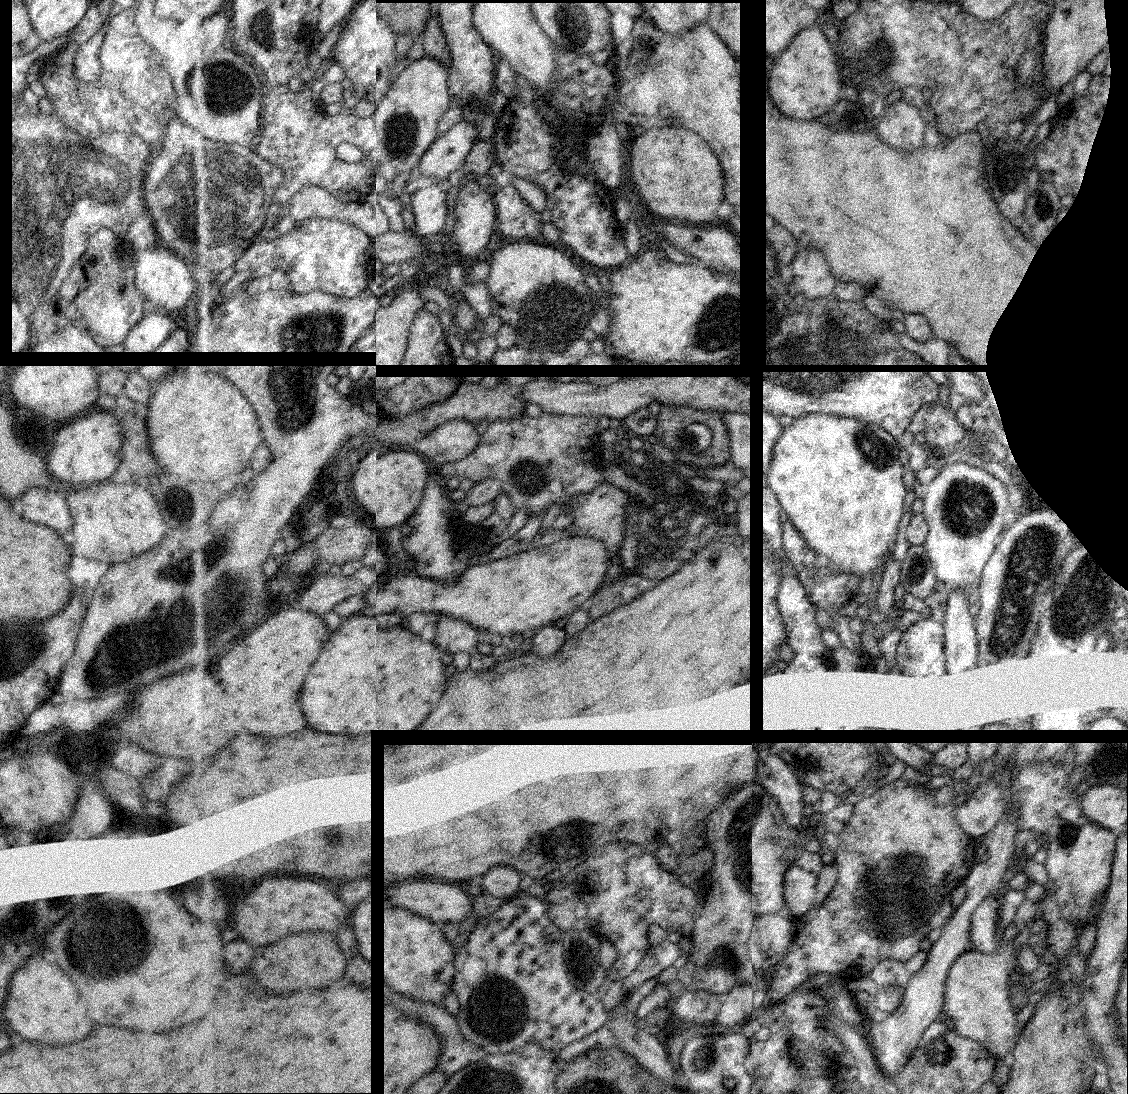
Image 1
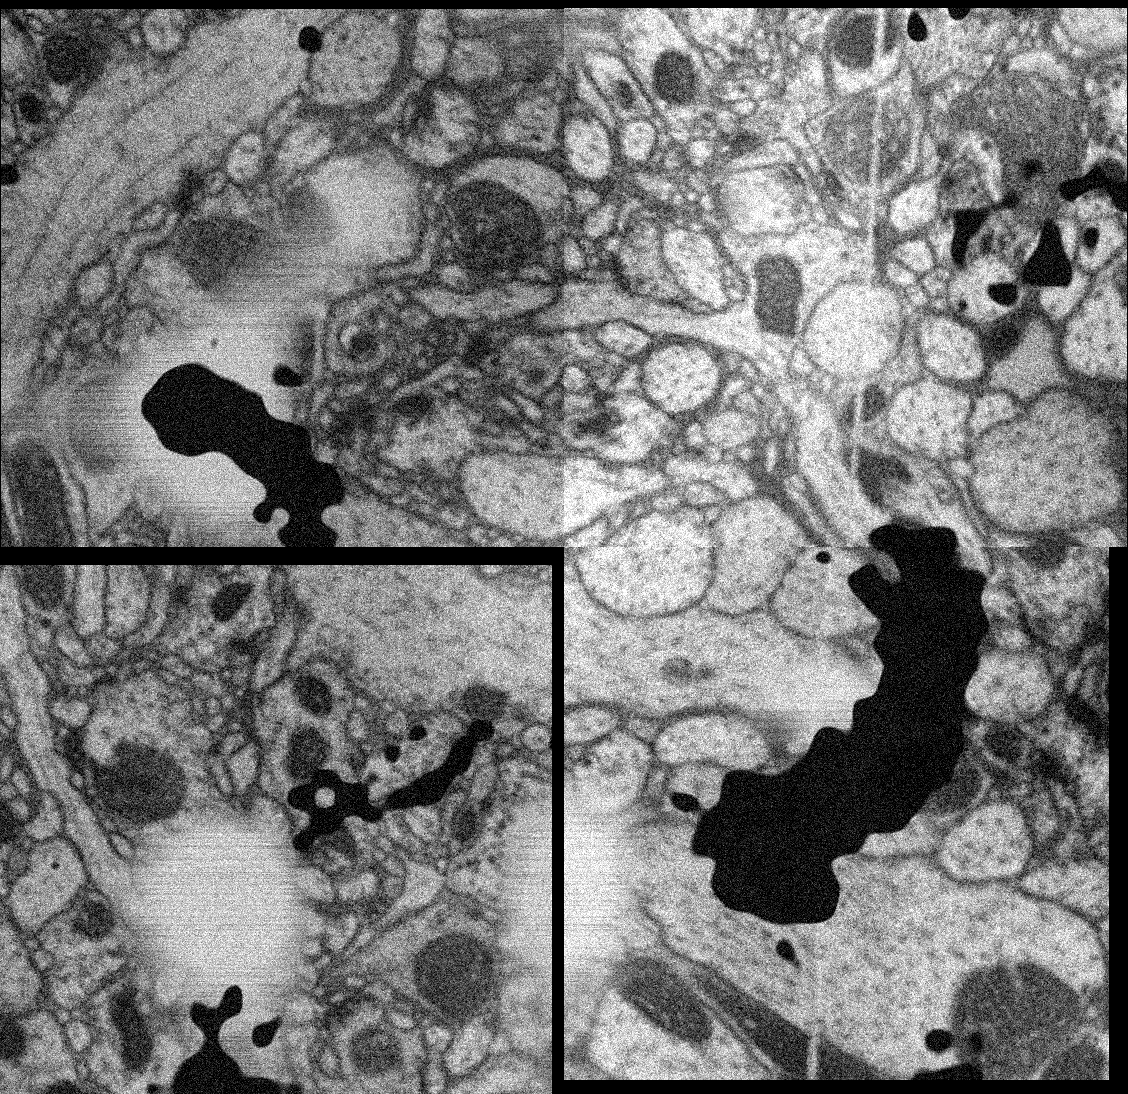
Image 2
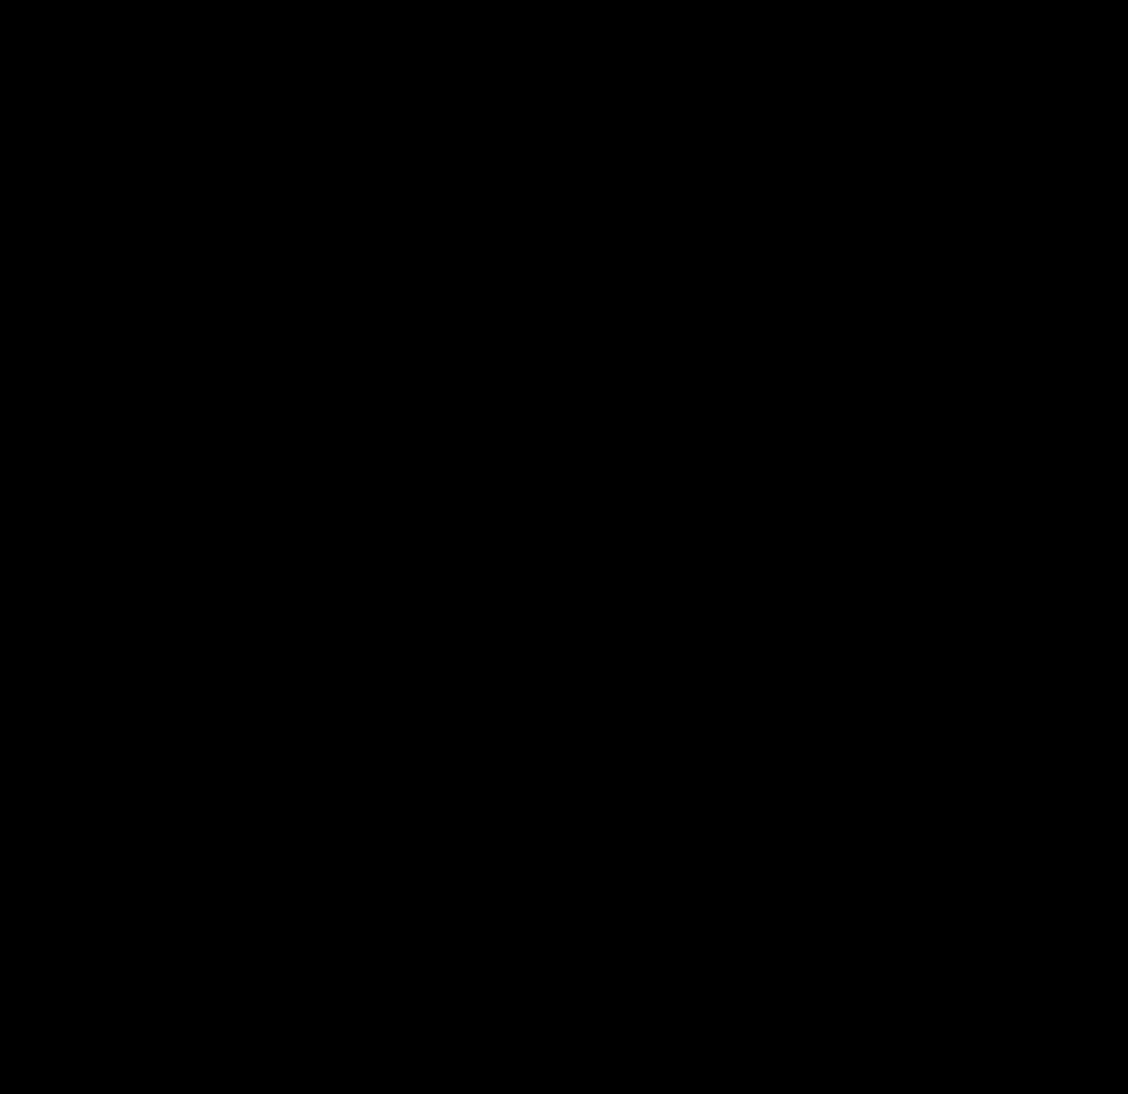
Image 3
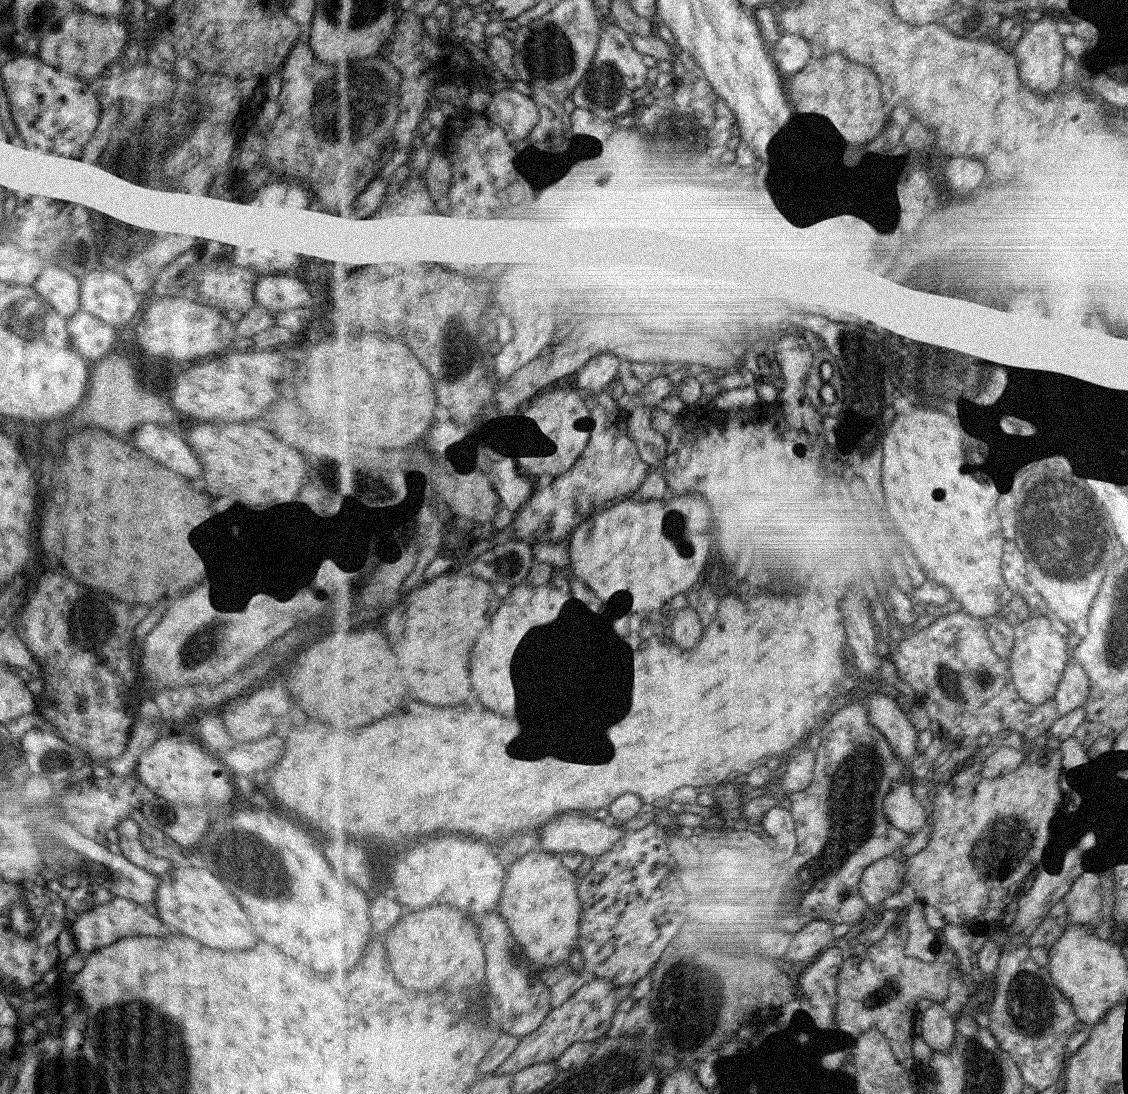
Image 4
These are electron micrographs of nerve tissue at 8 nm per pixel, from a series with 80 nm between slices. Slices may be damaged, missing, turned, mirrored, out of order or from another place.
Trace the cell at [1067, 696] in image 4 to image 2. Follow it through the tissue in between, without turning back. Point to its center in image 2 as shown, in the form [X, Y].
[87, 577]

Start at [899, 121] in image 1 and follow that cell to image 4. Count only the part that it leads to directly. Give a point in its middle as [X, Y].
[1041, 56]

